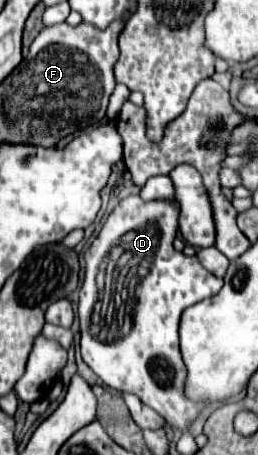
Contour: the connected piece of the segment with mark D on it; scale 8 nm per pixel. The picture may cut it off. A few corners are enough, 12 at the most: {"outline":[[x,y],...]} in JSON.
{"outline":[[123,198],[85,250],[81,358],[173,428],[185,308],[223,280],[175,204]]}

